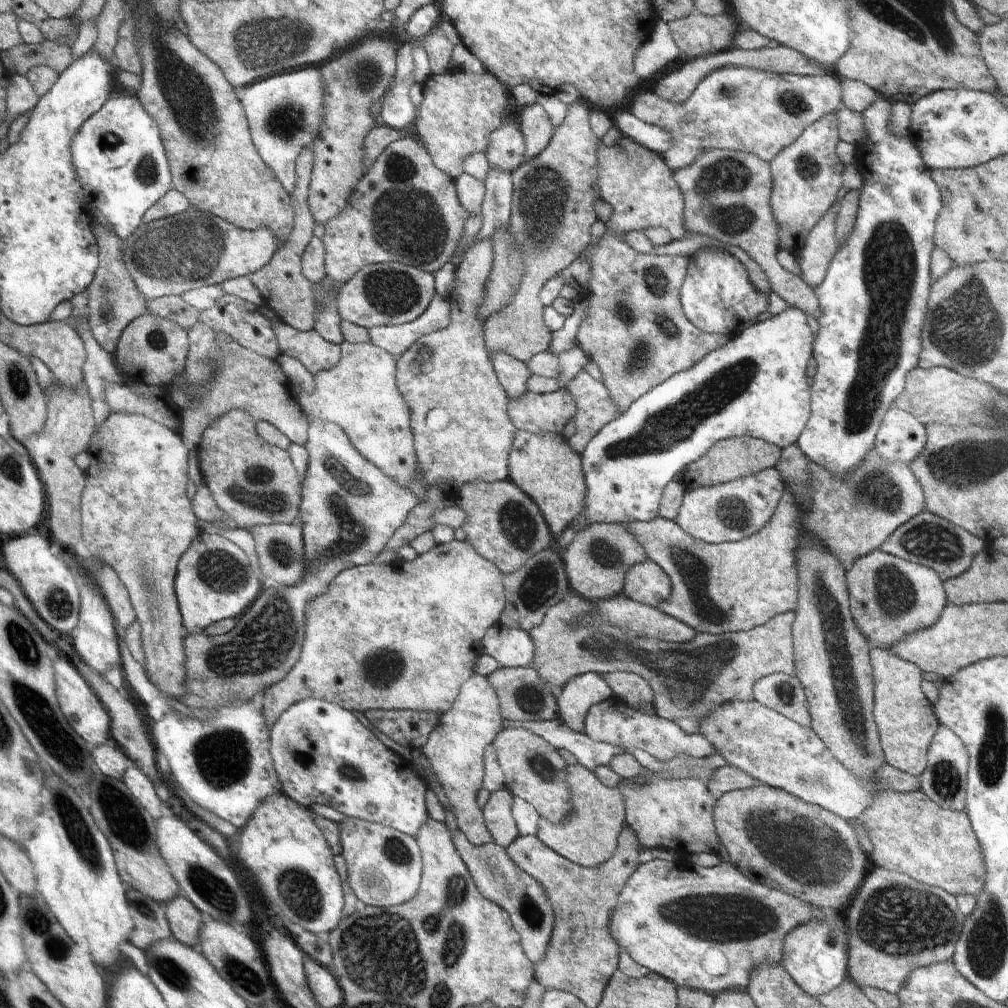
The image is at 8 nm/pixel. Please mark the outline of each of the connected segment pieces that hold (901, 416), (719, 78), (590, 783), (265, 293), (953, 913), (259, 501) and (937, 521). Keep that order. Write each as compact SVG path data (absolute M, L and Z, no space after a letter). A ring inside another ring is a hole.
M893 404L882 417L874 450L885 461L908 464L922 452L926 441L926 427L915 416Z
M728 65L709 72L698 83L690 98L684 102L670 102L654 92L636 92L635 95L628 101L630 107L628 111L646 124L656 125L671 132L676 147L669 148L661 156L674 171L692 164L698 153L706 149L742 151L770 162L783 148L790 146L805 128L823 116L845 108L842 102L841 80L834 73L820 76L776 74L736 65Z
M580 763L567 766L567 779L575 808L568 822L550 824L540 817L536 838L548 848L571 860L574 864L592 869L612 858L617 849L617 838L625 822L625 798L623 790L602 784L598 777Z
M304 147L295 162L297 183L295 190L290 194L293 206L293 227L287 240L274 253L273 259L260 270L247 277L258 287L265 304L275 310L279 320L290 325L300 332L312 331L315 328L315 296L313 284L303 275L301 256L313 237L314 220L307 200L312 180L314 155L311 147Z
M872 867L859 884L852 902L844 909L847 932L847 978L862 990L872 987L887 993L899 994L909 972L918 967L952 960L956 943L963 932L965 917L956 897L943 888L927 885L907 874Z
M240 409L226 411L204 429L197 444L199 467L220 510L228 513L239 528L286 523L292 525L300 512L301 478L287 450L268 444L255 429L255 420Z
M925 510L896 528L879 549L904 560L933 568L944 582L966 572L975 556L983 551L986 545L987 541L984 537L979 538L962 527L948 522L947 519Z

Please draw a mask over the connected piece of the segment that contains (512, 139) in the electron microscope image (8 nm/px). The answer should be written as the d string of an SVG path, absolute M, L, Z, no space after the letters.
M508 121L490 135L486 158L492 169L510 173L516 170L525 158L525 140L520 128Z

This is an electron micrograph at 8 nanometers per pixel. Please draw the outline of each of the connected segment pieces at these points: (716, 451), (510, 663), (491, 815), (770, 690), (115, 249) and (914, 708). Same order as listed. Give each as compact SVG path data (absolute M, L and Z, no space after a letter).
M734 437L720 441L702 458L690 463L680 475L686 489L693 489L700 485L715 485L736 480L740 477L750 476L760 471L772 468L777 465L782 454L782 449L767 443L765 440L756 437Z
M496 621L481 643L485 652L502 667L528 667L532 662L535 646L529 634L522 629L509 629Z
M506 788L494 791L482 809L486 828L493 842L506 848L519 836L518 827L511 813L513 794Z
M774 673L758 679L754 683L752 696L766 708L802 726L811 726L808 701L797 676Z
M94 220L91 225L99 248L99 265L94 280L88 285L87 293L87 321L94 340L108 354L113 355L117 351L117 342L122 331L139 316L150 313L146 309L147 300L138 292L132 277L127 271L123 261L121 249L121 238L104 228L98 221Z
M871 648L869 657L873 668L875 686L873 715L879 728L879 739L885 754L885 762L910 776L919 777L927 767L927 752L933 736L940 726L939 720L934 716L932 703L927 700L921 689L923 670L886 649Z

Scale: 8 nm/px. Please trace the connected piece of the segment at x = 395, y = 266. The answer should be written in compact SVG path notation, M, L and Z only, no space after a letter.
M376 263L361 268L339 288L337 308L342 321L372 328L403 325L424 314L435 293L434 274L404 263Z

